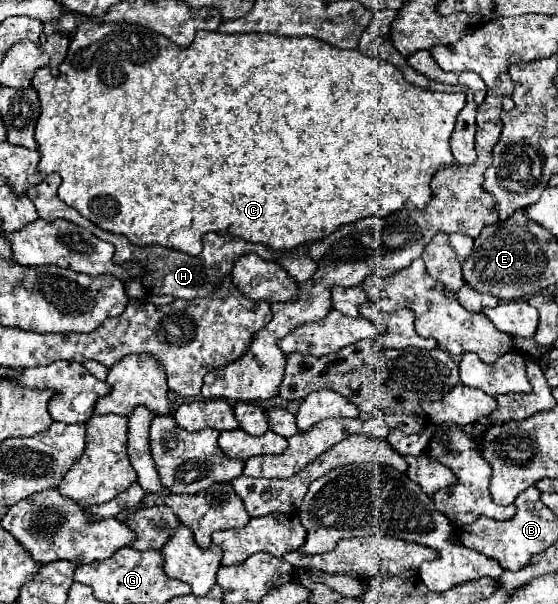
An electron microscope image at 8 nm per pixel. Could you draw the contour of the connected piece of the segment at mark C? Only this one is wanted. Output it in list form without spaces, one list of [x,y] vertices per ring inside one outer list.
[[[80,20],[78,22],[78,32],[74,34],[74,40],[70,40],[70,48],[68,48],[68,54],[64,58],[64,74],[60,76],[52,76],[48,68],[40,68],[32,80],[32,86],[36,88],[38,96],[40,96],[40,104],[42,104],[42,112],[40,112],[40,118],[38,118],[38,124],[36,124],[36,142],[38,142],[38,152],[40,152],[40,162],[38,162],[38,170],[40,174],[52,174],[52,172],[58,172],[62,176],[62,184],[58,188],[58,196],[64,204],[72,206],[74,210],[78,210],[84,218],[88,218],[90,222],[94,222],[96,226],[100,226],[102,230],[108,230],[108,232],[114,232],[114,234],[122,234],[126,236],[132,244],[136,246],[146,246],[146,244],[160,244],[160,246],[166,246],[166,248],[172,248],[172,250],[180,250],[180,252],[186,252],[190,256],[198,256],[202,252],[202,236],[206,232],[230,232],[232,236],[240,236],[248,242],[260,242],[260,244],[266,244],[274,250],[292,250],[300,244],[306,244],[306,242],[314,242],[314,240],[322,240],[326,236],[330,236],[334,230],[338,230],[340,226],[344,224],[350,224],[350,222],[356,222],[360,218],[366,218],[366,216],[378,216],[378,218],[386,218],[398,210],[404,208],[406,202],[412,202],[418,210],[424,208],[432,196],[432,190],[430,190],[430,180],[432,176],[438,172],[440,166],[452,166],[454,164],[454,158],[450,154],[450,144],[448,144],[448,138],[454,130],[454,122],[456,122],[456,116],[458,112],[464,108],[466,104],[466,94],[462,92],[454,92],[454,94],[442,94],[442,92],[432,92],[432,90],[424,90],[424,88],[416,88],[412,86],[410,82],[404,80],[404,76],[400,74],[400,70],[396,66],[392,66],[390,62],[384,62],[384,60],[378,60],[378,58],[372,58],[372,56],[364,56],[360,54],[358,50],[340,50],[340,48],[334,48],[322,40],[316,40],[316,38],[286,38],[286,36],[272,36],[272,34],[220,34],[220,32],[198,32],[194,42],[188,46],[188,48],[178,48],[176,44],[172,44],[166,36],[162,34],[156,34],[144,26],[138,26],[138,24],[126,24],[126,22],[104,22],[104,24],[96,24],[94,20]]]

